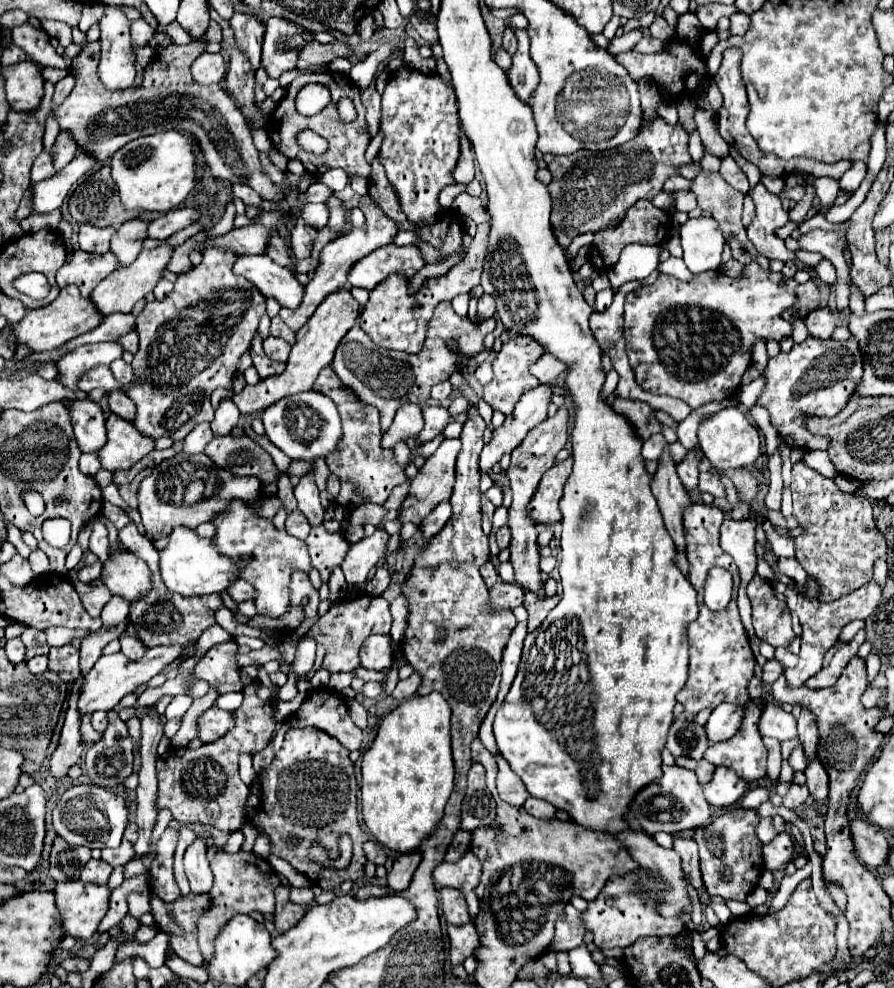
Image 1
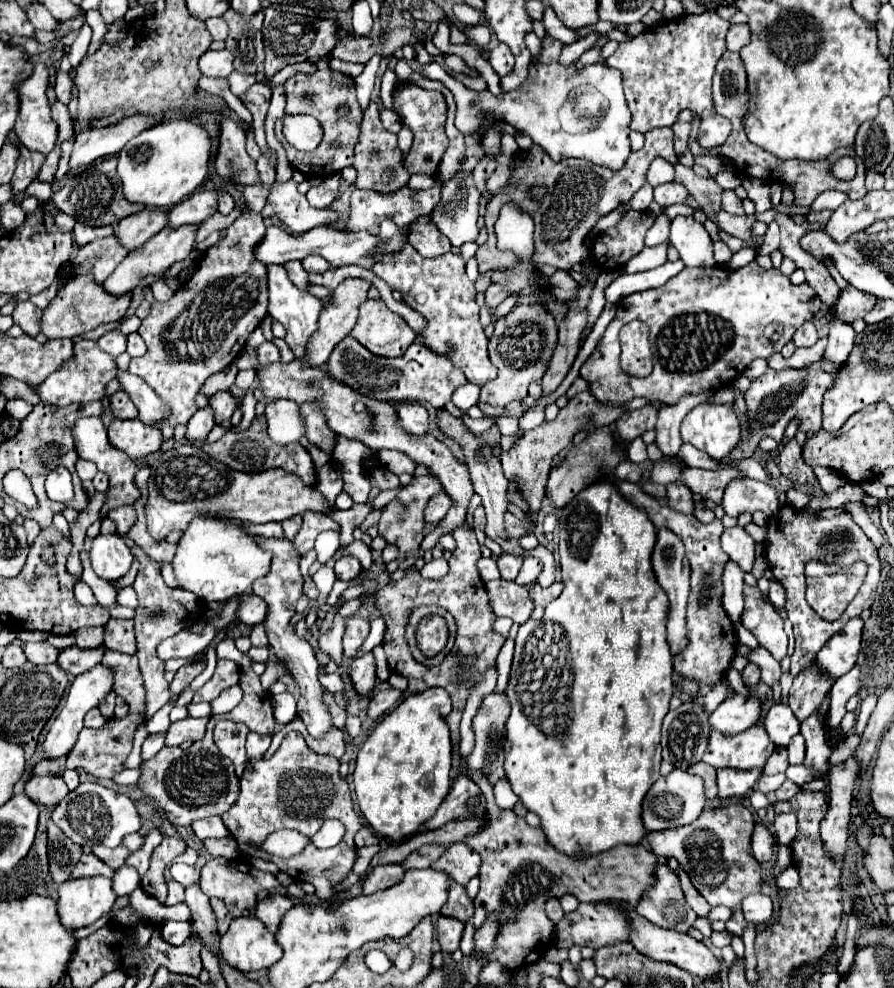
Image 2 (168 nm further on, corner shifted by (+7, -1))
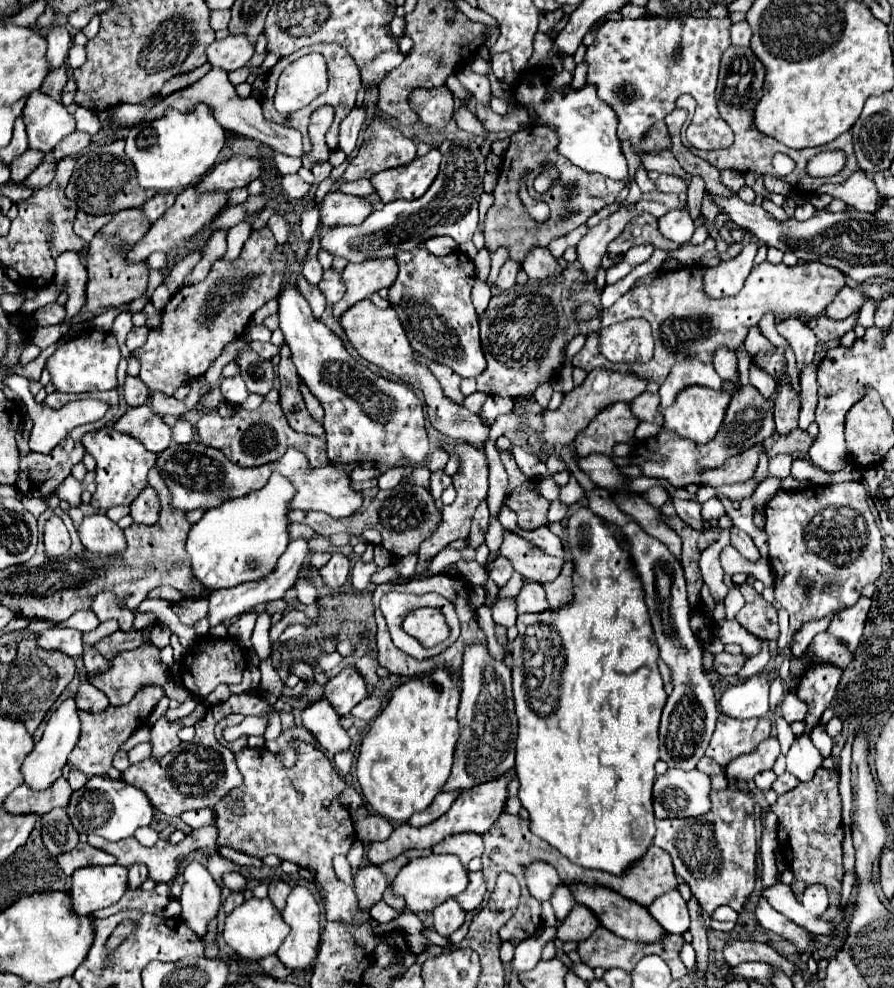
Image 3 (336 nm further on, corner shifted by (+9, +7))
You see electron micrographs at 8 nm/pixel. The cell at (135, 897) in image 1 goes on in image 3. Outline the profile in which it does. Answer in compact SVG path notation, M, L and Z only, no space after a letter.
M187 863L185 869L185 887L181 895L181 919L183 923L195 931L195 935L205 935L209 919L215 919L221 907L221 887L211 879L209 871L197 863Z

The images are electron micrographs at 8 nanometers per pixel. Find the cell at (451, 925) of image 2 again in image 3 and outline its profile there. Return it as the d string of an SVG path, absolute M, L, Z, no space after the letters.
M449 899L433 909L433 927L439 935L447 937L457 931L465 921L465 911L455 899Z

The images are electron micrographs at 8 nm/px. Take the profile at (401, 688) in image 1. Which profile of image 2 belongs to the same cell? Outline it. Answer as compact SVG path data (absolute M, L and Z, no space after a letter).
M389 687L389 689L381 689L379 693L375 693L373 697L371 697L371 703L369 703L369 711L367 711L367 715L375 721L375 719L379 719L381 715L385 715L387 711L391 711L395 705L397 705L397 701L401 699L401 691L399 689L395 689L395 687Z

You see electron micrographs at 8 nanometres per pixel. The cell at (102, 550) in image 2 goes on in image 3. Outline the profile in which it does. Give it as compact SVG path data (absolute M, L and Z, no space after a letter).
M105 513L85 515L77 533L79 533L81 543L93 553L113 555L125 549L123 531Z

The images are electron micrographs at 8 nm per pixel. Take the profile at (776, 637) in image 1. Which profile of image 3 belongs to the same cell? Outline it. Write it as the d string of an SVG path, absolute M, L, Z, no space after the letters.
M743 583L739 589L745 597L745 607L737 613L737 621L759 639L775 641L779 637L777 611L767 603L749 583Z

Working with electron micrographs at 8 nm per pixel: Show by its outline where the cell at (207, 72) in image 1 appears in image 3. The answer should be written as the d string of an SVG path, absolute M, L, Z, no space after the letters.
M229 35L227 39L217 39L207 49L209 63L225 71L235 71L247 65L253 53L255 53L255 43L251 43L245 35Z

